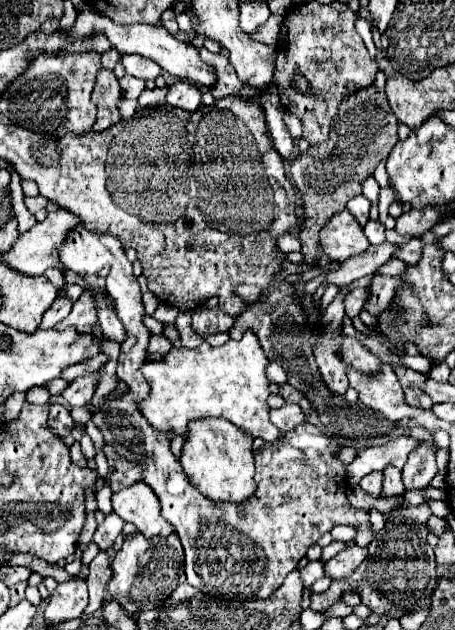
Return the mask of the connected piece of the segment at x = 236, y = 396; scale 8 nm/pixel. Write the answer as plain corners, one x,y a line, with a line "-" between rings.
244,332
242,340
228,340
224,346
210,346
204,342
198,348
172,348
164,358
160,360
148,360
142,366
142,374
150,386
150,394
138,404
138,410
142,416
152,424
154,430
164,432
168,440
174,436
186,438
188,434
188,422
194,422
198,418
224,418
250,434
252,438
262,438
264,442
276,442
280,440
282,432
268,420
268,378
266,378
266,364
268,358
264,356
258,338
254,332

